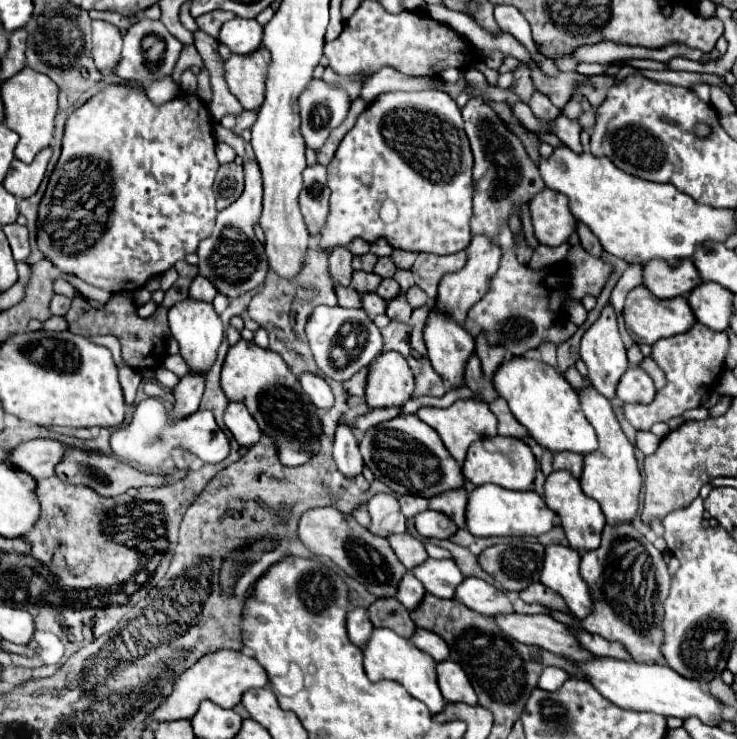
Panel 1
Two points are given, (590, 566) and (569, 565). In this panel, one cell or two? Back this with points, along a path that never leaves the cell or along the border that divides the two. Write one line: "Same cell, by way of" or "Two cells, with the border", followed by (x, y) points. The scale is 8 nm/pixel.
Two cells, with the border (580, 620), (585, 619), (587, 615), (594, 611), (591, 592), (588, 590), (588, 585), (580, 574), (581, 553)

